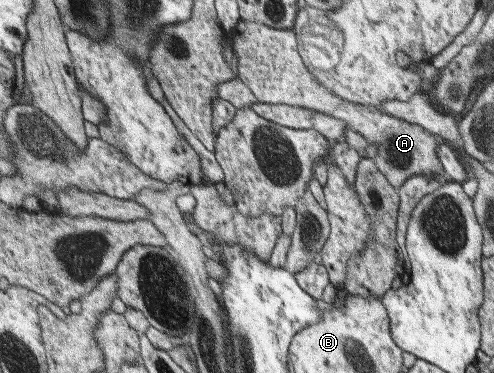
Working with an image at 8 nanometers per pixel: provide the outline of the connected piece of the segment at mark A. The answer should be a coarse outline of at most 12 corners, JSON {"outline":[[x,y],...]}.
{"outline":[[242,19],[235,69],[259,102],[347,121],[394,187],[451,181],[441,139],[330,93],[293,30]]}

